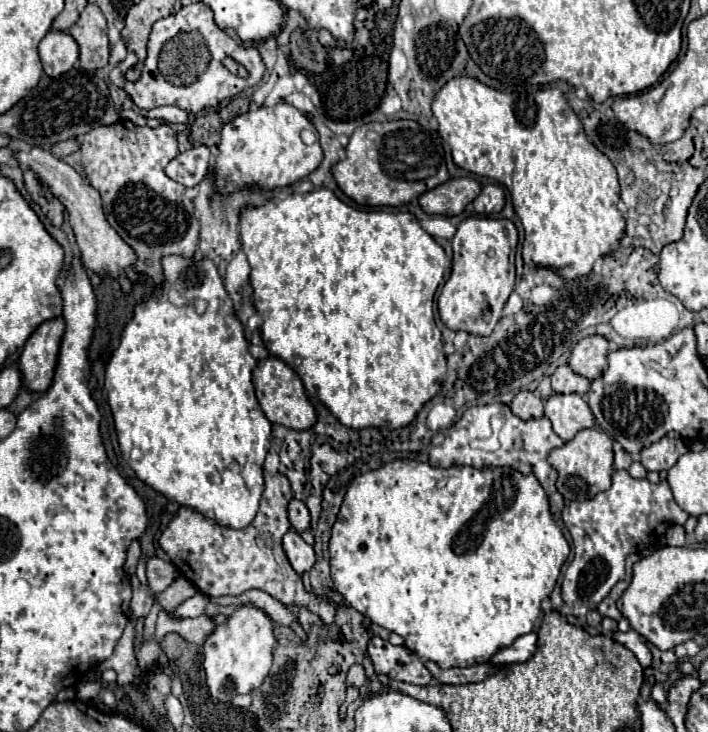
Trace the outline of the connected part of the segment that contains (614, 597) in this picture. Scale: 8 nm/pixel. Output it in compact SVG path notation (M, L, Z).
M620 581L616 587L614 587L614 591L610 591L610 595L598 605L598 611L604 615L604 617L610 617L610 619L622 619L622 613L618 611L618 607L616 607L616 601L622 597L622 593L628 589L628 585L630 585L630 581Z

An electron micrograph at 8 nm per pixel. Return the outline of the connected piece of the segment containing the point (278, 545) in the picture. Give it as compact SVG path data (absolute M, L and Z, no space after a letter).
M266 473L266 489L260 501L260 509L248 527L230 529L216 523L214 519L204 517L196 509L180 507L162 533L160 547L168 553L180 575L192 581L204 595L242 595L248 589L262 589L284 605L304 605L324 623L332 623L334 607L330 603L322 603L322 599L314 599L314 595L304 589L302 577L298 577L298 573L292 569L282 549L282 537L286 531L290 531L286 513L290 499L292 489L288 477L282 473Z

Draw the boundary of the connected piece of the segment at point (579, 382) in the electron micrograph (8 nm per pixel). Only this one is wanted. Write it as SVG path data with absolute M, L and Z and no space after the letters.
M560 365L552 375L552 391L554 393L578 393L586 395L590 381L578 373L574 373L568 365Z

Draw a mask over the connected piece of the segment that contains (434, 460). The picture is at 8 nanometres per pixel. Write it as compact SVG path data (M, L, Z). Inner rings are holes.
M494 403L494 405L476 405L464 411L460 421L456 421L450 429L440 431L432 437L432 449L430 449L430 465L432 467L452 467L452 465L470 465L476 469L482 467L512 467L520 473L534 473L542 487L548 493L550 509L552 513L562 511L562 495L556 489L558 471L548 465L546 457L552 449L562 447L566 441L558 437L552 431L552 425L546 417L542 419L530 419L524 421L516 417L508 405ZM516 441L522 441L520 447L516 447Z

